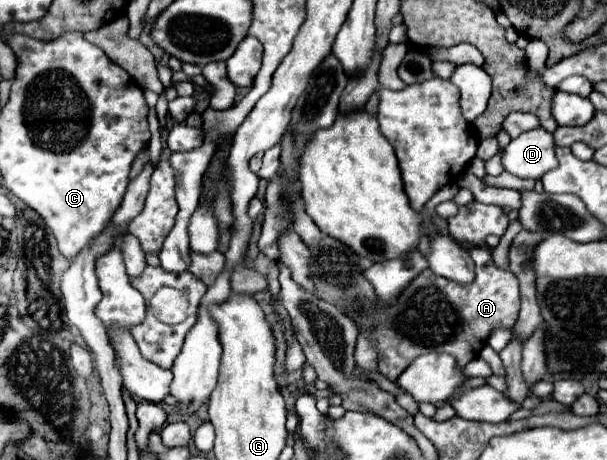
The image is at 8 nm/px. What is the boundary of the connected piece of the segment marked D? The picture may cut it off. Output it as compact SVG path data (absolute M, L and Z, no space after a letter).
M536 127L512 139L504 147L502 165L508 173L522 179L540 179L544 173L556 167L554 135Z

